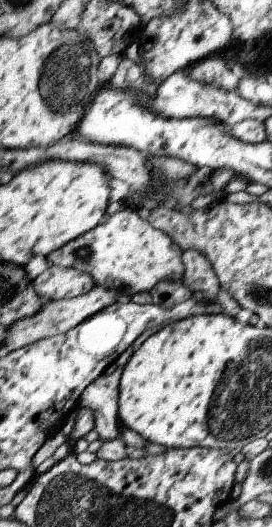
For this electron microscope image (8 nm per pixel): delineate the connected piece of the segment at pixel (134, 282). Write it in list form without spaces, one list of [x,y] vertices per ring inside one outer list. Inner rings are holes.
[[[126,206],[106,216],[94,229],[52,251],[47,259],[54,266],[76,268],[88,273],[95,281],[95,287],[114,289],[118,302],[128,303],[136,294],[153,291],[160,281],[180,281],[184,277],[183,251],[164,232],[155,228],[138,211]]]

